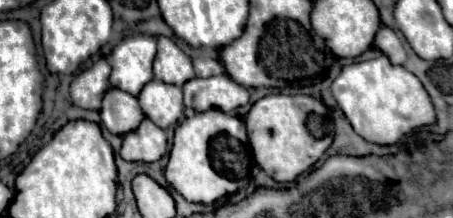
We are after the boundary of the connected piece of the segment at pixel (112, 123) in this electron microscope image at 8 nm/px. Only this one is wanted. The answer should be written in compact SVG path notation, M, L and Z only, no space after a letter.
M110 89L102 99L100 117L102 117L102 125L110 133L126 135L140 125L140 121L144 119L144 113L136 97L120 89Z

